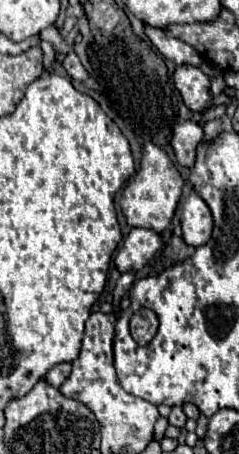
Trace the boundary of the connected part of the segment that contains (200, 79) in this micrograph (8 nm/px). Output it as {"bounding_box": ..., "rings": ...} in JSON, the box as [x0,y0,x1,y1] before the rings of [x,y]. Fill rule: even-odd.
{"bounding_box":[174,63,210,111],"rings":[[[182,63],[176,67],[174,85],[180,91],[184,103],[192,111],[202,111],[210,101],[210,79],[202,73],[200,67]]]}

